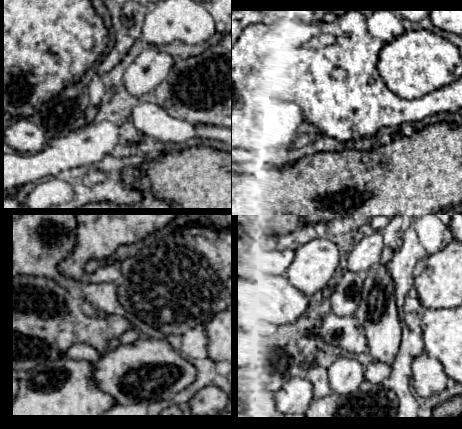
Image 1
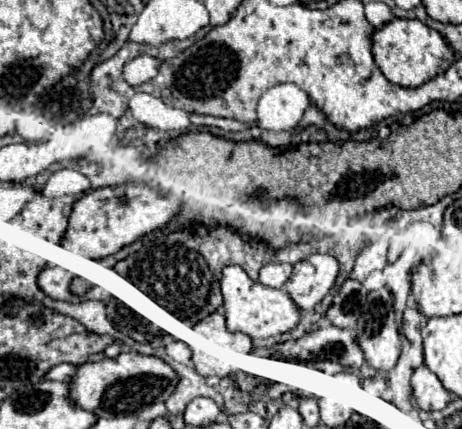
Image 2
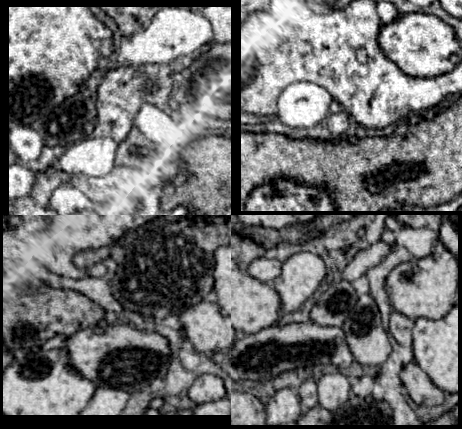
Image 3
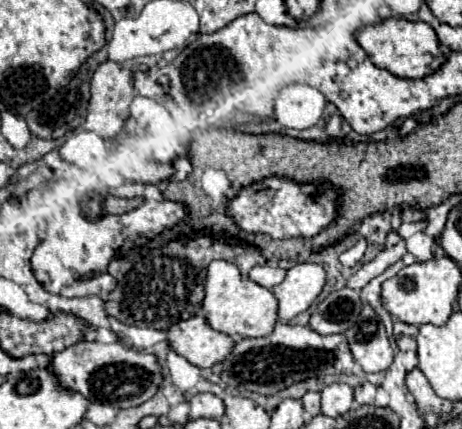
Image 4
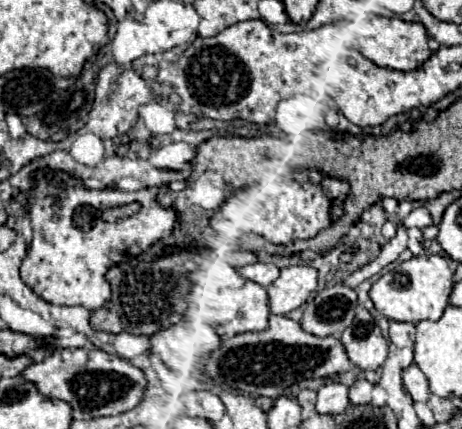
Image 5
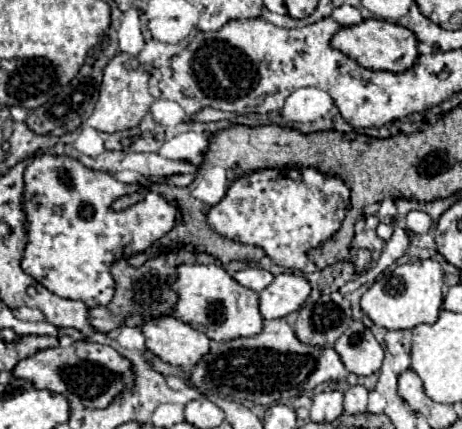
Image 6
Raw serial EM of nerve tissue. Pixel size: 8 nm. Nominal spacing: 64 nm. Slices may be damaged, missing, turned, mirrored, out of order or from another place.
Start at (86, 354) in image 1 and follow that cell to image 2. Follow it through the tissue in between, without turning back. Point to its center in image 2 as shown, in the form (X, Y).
(61, 373)

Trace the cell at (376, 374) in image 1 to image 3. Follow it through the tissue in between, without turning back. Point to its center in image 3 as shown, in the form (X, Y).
(362, 387)

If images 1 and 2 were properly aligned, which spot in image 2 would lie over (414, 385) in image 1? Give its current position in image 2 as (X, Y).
(415, 400)

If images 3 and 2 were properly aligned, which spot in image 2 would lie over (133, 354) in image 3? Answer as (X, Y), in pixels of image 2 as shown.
(128, 381)

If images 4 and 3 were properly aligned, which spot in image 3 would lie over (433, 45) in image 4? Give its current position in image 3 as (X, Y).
(443, 39)

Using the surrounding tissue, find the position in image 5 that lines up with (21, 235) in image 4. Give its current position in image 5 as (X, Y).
(15, 248)

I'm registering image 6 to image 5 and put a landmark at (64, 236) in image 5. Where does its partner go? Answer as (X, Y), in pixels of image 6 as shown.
(67, 230)

